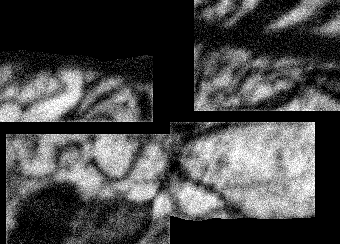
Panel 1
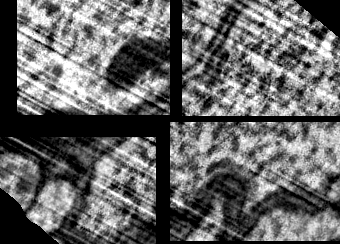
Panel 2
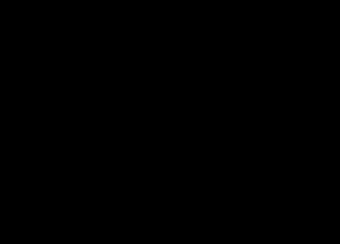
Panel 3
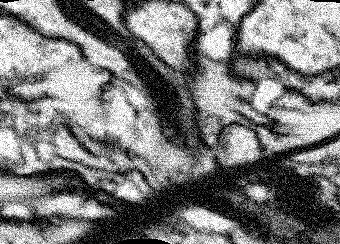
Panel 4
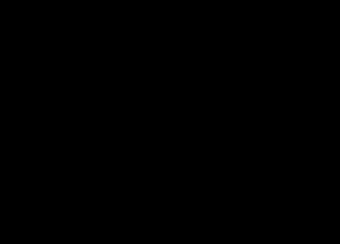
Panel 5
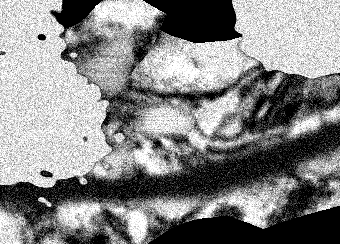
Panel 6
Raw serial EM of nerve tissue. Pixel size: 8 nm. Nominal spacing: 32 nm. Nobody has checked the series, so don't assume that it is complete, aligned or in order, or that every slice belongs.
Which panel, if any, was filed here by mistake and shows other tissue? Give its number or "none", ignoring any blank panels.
2

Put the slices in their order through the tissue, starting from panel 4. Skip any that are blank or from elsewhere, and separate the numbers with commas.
4, 1, 6

